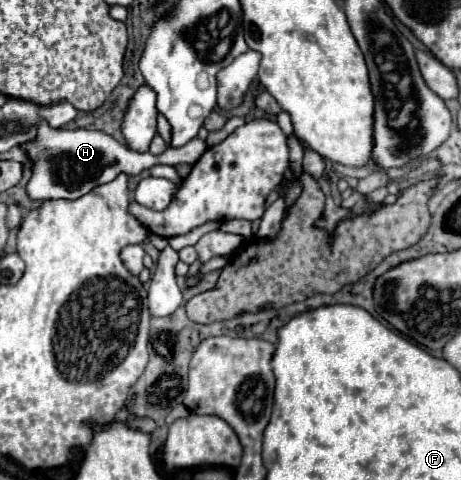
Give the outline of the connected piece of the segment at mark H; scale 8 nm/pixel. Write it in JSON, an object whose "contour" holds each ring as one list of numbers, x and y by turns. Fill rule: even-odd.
{"contour":[[44,119,36,125,36,137,32,141,26,141,20,145,30,163,32,163,32,175,26,185,26,195,32,201,50,201,50,199,80,199,82,195,94,191,94,187,100,187,102,183,114,181,120,173,134,177,142,173,144,169,154,167,156,163,164,165,178,165,178,163,190,163,194,165,206,145,196,137,184,147,178,149,166,149,160,157,154,157,150,153,134,153,126,145,118,143,112,135,104,131,92,131,92,129,56,129,50,127]]}

